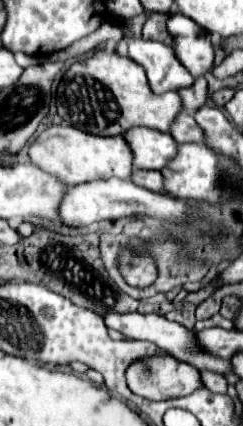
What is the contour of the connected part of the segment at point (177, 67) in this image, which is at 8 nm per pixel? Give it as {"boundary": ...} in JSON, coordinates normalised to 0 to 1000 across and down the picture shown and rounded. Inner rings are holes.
{"boundary":[[[506,56],[506,99],[523,103],[531,136],[597,160],[630,216],[663,221],[794,197],[794,178],[745,155],[704,108],[638,94],[597,94],[588,85],[547,85],[523,56]]]}

